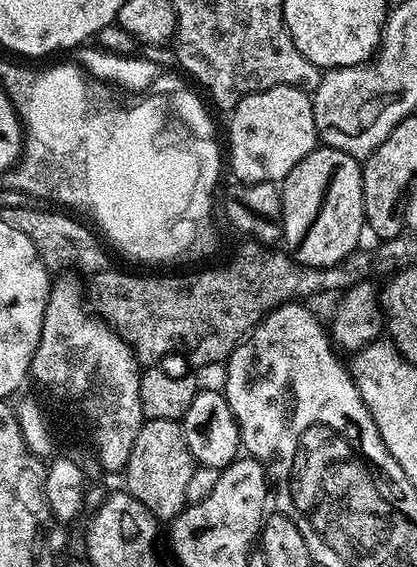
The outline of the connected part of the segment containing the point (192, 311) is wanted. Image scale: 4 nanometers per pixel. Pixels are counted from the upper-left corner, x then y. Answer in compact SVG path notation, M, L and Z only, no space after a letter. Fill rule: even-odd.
M246 241L234 255L234 257L229 261L228 265L216 268L214 271L196 271L193 275L164 275L161 279L147 279L144 275L127 275L124 271L116 271L116 269L109 269L102 272L94 272L87 276L86 281L88 281L88 299L86 295L86 303L89 308L92 307L97 316L113 331L116 332L120 338L124 339L128 343L129 349L132 350L133 354L136 355L136 362L141 365L156 365L164 359L167 355L172 355L177 351L180 355L185 355L190 362L193 363L196 367L208 367L211 363L220 363L223 364L228 358L234 353L234 349L239 345L240 342L247 339L249 335L252 334L252 331L255 327L260 324L260 320L264 316L273 310L275 307L279 307L281 303L289 302L290 300L296 299L307 299L306 297L310 295L316 295L318 293L324 293L326 291L336 291L335 293L343 293L348 289L352 288L354 284L360 282L365 282L369 280L372 274L372 265L368 265L368 254L369 250L366 249L357 249L348 254L342 262L336 263L334 266L330 267L316 267L308 266L305 263L298 262L296 259L293 259L291 254L276 250L263 244L260 244L256 241Z

